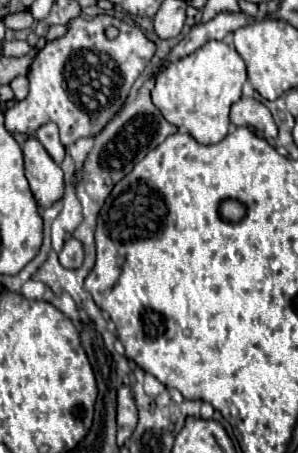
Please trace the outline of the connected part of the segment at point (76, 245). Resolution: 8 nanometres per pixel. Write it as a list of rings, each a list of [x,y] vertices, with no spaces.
[[[67,238],[63,250],[59,252],[59,262],[65,268],[79,268],[83,262],[83,244],[77,238]]]

